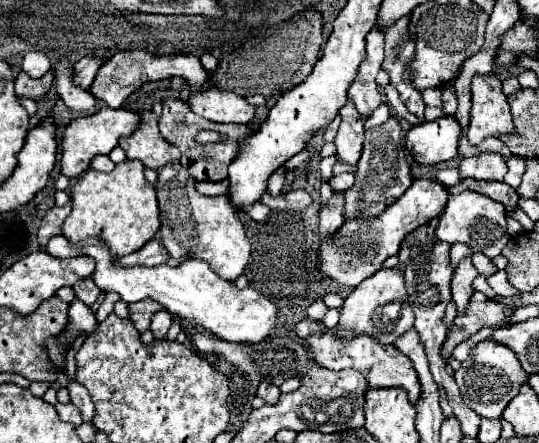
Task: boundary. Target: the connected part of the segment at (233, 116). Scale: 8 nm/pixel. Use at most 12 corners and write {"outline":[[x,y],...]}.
{"outline":[[220,88],[194,92],[188,106],[212,122],[248,124],[254,106]]}

